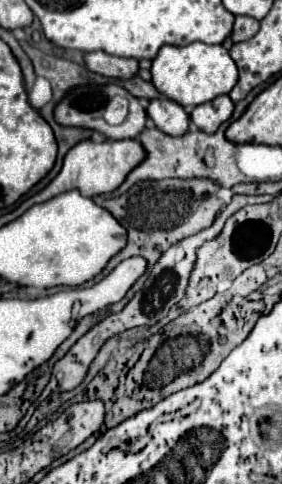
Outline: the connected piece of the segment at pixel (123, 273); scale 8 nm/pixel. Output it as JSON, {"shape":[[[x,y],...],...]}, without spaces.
{"shape":[[[130,257],[118,263],[102,281],[94,283],[92,287],[78,289],[78,301],[82,305],[80,317],[120,301],[144,271],[146,271],[146,261]]]}

